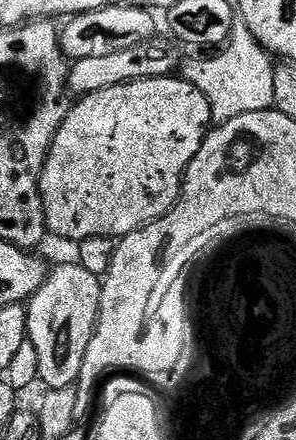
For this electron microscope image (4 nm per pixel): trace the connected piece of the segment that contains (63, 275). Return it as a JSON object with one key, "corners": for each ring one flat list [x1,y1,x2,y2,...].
{"corners":[[71,262,60,268,52,267,47,273,46,282,26,301,27,339,33,342,33,350,37,350,37,370,44,389,78,385,81,366,85,362,85,350,89,350,89,342,99,321,102,289,100,277,89,274,89,270,82,268,79,263]]}

